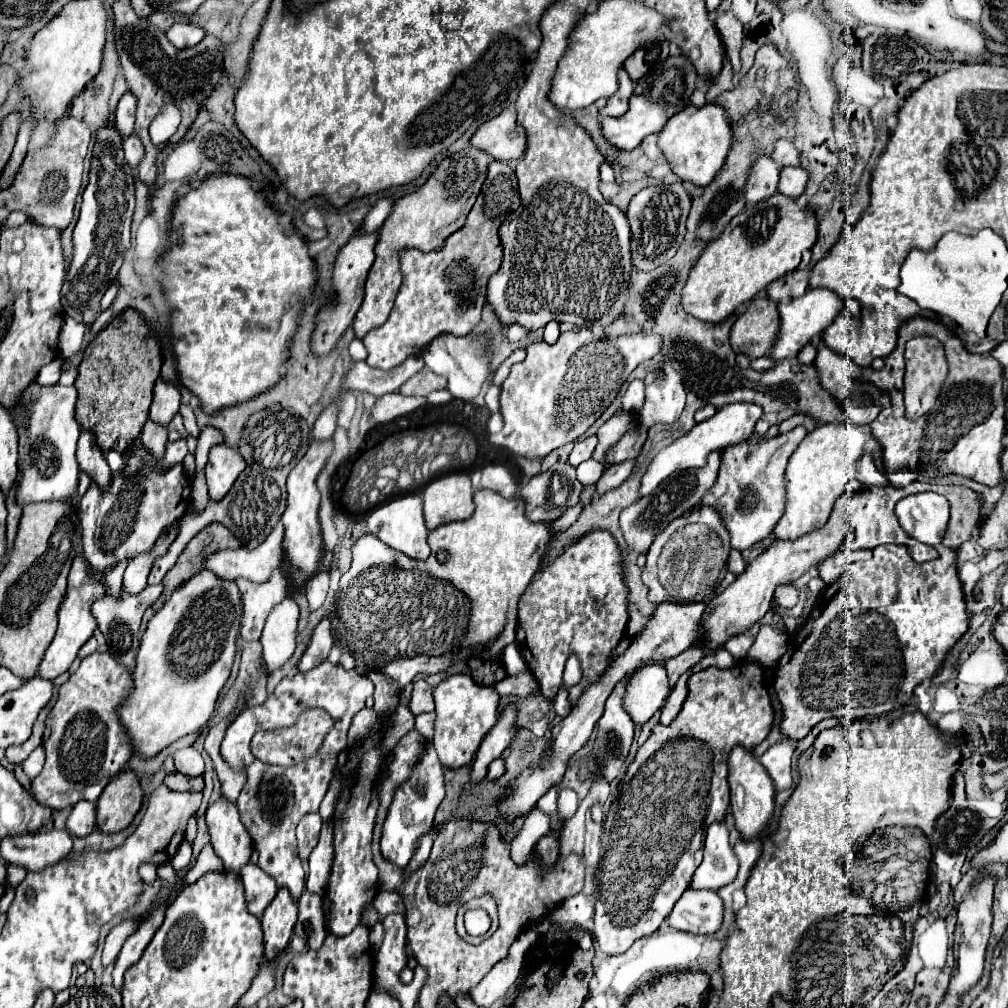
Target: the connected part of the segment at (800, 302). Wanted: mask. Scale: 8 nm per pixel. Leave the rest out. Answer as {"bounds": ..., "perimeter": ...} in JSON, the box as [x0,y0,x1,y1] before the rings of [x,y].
{"bounds":[768,289,844,361],"perimeter":[[[808,289],[806,295],[802,295],[800,299],[792,299],[790,303],[778,305],[780,331],[778,331],[778,337],[776,337],[768,357],[780,361],[788,355],[796,355],[814,337],[814,333],[816,335],[822,333],[836,319],[836,315],[842,311],[842,307],[844,307],[844,301],[828,289]]]}

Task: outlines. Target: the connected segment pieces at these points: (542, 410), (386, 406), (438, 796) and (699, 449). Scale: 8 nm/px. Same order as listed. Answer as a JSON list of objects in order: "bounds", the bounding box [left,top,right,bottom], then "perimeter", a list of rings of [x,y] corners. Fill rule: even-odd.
[{"bounds":[490,329,662,459],"perimeter":[[[588,329],[566,331],[558,337],[554,345],[548,343],[532,343],[526,351],[528,357],[522,363],[516,363],[502,383],[502,417],[504,427],[500,433],[490,435],[490,443],[496,447],[504,447],[514,455],[526,459],[544,459],[554,449],[574,443],[616,399],[620,387],[628,379],[628,375],[646,359],[652,359],[660,353],[662,337],[658,333],[652,335],[620,335],[620,337],[596,337],[596,341],[588,343]]]},{"bounds":[370,393,426,423],"perimeter":[[[388,393],[388,395],[384,395],[376,401],[370,417],[376,423],[388,423],[396,417],[402,417],[406,413],[416,411],[424,403],[426,403],[426,397],[406,397],[406,395],[400,395],[400,393]]]},{"bounds":[382,741,444,867],"perimeter":[[[426,741],[426,747],[422,751],[422,759],[412,767],[410,777],[396,789],[394,801],[388,809],[388,817],[384,821],[382,829],[382,855],[386,861],[392,861],[400,867],[406,867],[418,847],[418,841],[422,835],[430,833],[434,827],[434,815],[438,811],[438,805],[444,799],[444,767],[440,765],[432,741]]]},{"bounds":[640,403,760,497],"perimeter":[[[732,403],[732,405],[720,407],[714,417],[698,423],[690,433],[686,433],[684,437],[670,443],[666,449],[662,449],[652,459],[652,463],[648,465],[648,471],[642,477],[640,495],[642,497],[650,495],[660,485],[660,481],[664,481],[674,471],[684,471],[684,469],[690,469],[690,467],[704,467],[710,451],[722,451],[730,443],[748,439],[754,433],[754,425],[756,425],[758,419],[760,419],[760,405],[756,405],[756,403]]]}]

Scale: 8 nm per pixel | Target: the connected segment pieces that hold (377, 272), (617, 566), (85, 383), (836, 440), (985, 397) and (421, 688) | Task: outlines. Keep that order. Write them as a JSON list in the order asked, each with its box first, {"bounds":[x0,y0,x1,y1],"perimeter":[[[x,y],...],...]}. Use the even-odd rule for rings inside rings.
[{"bounds":[354,149,492,339],"perimeter":[[[466,149],[460,153],[454,153],[446,159],[442,159],[440,165],[436,165],[434,173],[428,177],[428,181],[416,189],[410,195],[400,197],[390,215],[386,217],[384,225],[380,227],[380,237],[374,247],[376,261],[368,273],[366,291],[362,305],[354,317],[354,333],[358,339],[362,339],[370,329],[376,325],[382,325],[388,319],[388,313],[394,305],[398,287],[402,283],[400,277],[400,263],[398,263],[398,251],[408,247],[420,247],[420,251],[436,251],[444,247],[444,241],[448,235],[452,235],[460,225],[464,225],[466,215],[470,213],[480,187],[486,179],[486,171],[492,157],[480,149]]]},{"bounds":[518,529,628,703],"perimeter":[[[598,529],[586,533],[580,541],[570,545],[554,563],[536,573],[536,577],[532,579],[532,583],[528,585],[518,603],[518,645],[522,657],[526,659],[526,665],[540,683],[540,691],[546,697],[554,697],[562,687],[566,659],[572,653],[580,659],[582,679],[576,687],[568,691],[570,703],[574,703],[576,697],[580,697],[580,693],[584,691],[584,685],[588,685],[588,681],[596,681],[602,669],[608,667],[608,661],[612,659],[610,657],[612,649],[624,637],[626,623],[628,623],[628,587],[622,579],[622,553],[616,539],[610,533]]]},{"bounds":[76,309,162,455],"perimeter":[[[126,309],[124,313],[120,313],[86,347],[84,359],[78,365],[78,377],[76,377],[76,391],[78,391],[76,421],[84,429],[88,429],[96,435],[96,443],[104,453],[114,449],[124,455],[124,453],[128,453],[128,449],[132,449],[132,443],[140,437],[140,431],[142,431],[144,423],[148,421],[152,389],[160,377],[160,367],[162,367],[162,355],[160,355],[158,339],[146,325],[144,317],[140,317],[140,313],[134,313],[134,309]]]},{"bounds":[772,423,866,541],"perimeter":[[[852,423],[840,425],[818,425],[812,433],[804,437],[798,449],[792,453],[786,465],[786,509],[784,515],[778,519],[772,535],[776,539],[792,541],[798,539],[818,527],[822,527],[836,499],[846,491],[850,479],[856,477],[856,465],[864,455],[864,441],[866,437],[860,429]]]},{"bounds":[870,317,1006,487],"perimeter":[[[914,317],[908,325],[902,325],[898,331],[896,349],[884,357],[884,367],[874,371],[874,383],[880,391],[890,393],[890,407],[882,409],[880,415],[870,423],[872,437],[882,447],[882,459],[886,473],[908,469],[920,473],[924,477],[940,477],[940,475],[964,475],[982,485],[994,487],[1002,481],[1000,473],[1000,453],[1002,453],[1002,437],[1006,429],[1004,421],[1004,371],[1002,365],[992,355],[968,353],[964,343],[954,337],[942,323],[930,321],[924,317]],[[916,335],[932,335],[940,339],[944,347],[944,355],[948,361],[948,377],[946,377],[946,413],[934,411],[916,421],[906,419],[906,409],[902,401],[902,379],[904,379],[904,345],[910,337]]]},{"bounds":[408,679,434,715],"perimeter":[[[420,679],[414,681],[414,689],[410,695],[410,703],[408,709],[412,711],[412,715],[420,715],[420,713],[428,713],[434,711],[434,697],[432,697],[432,687]]]}]

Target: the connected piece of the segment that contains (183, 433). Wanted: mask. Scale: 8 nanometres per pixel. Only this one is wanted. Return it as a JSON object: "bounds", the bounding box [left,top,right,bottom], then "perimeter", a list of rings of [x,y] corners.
{"bounds":[168,413,188,441],"perimeter":[[[176,413],[174,419],[168,425],[168,441],[176,441],[176,439],[182,439],[182,437],[188,437],[188,431],[182,425],[182,415]]]}

